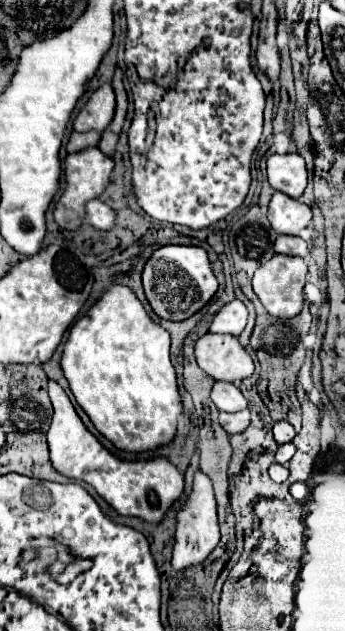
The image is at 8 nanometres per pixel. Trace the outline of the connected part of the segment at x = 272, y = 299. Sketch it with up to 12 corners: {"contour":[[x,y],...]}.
{"contour":[[276,254],[254,272],[254,292],[274,318],[304,306],[306,264]]}

